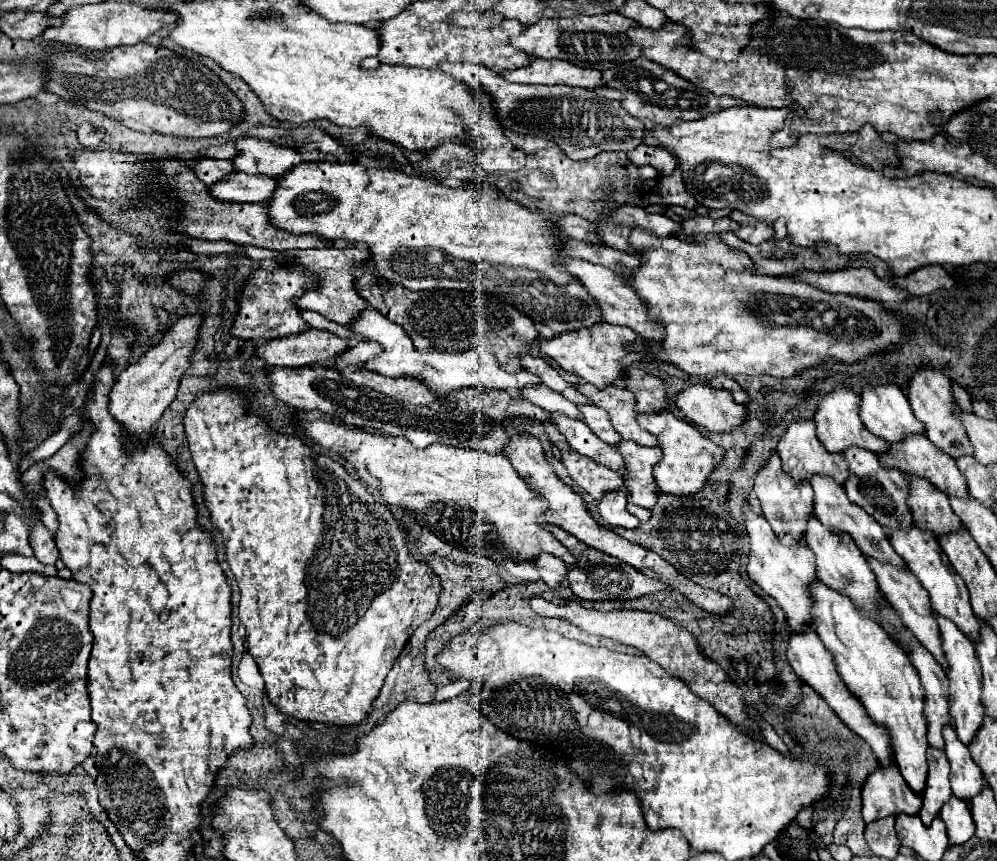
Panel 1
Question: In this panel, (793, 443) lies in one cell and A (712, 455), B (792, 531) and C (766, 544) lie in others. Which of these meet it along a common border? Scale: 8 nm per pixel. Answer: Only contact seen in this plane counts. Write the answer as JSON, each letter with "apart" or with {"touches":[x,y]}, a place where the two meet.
{"A":"apart","B":{"touches":[786,471]},"C":"apart"}

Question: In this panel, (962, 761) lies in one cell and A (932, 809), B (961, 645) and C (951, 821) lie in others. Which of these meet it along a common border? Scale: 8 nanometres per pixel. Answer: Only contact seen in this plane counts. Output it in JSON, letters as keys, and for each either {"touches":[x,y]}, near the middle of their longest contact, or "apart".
{"A":{"touches":[949,770]},"B":{"touches":[957,734]},"C":{"touches":[959,797]}}

